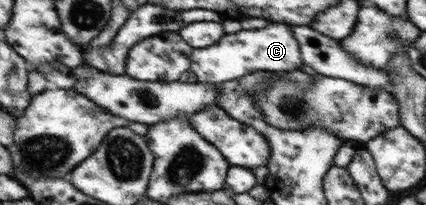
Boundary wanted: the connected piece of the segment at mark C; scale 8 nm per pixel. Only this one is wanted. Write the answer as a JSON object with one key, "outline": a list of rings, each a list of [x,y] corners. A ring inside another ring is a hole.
{"outline":[[[273,22],[273,24],[269,24],[267,28],[261,28],[261,30],[241,30],[241,32],[235,32],[235,34],[225,34],[217,44],[209,46],[209,50],[199,48],[199,50],[193,50],[193,54],[191,54],[191,70],[195,72],[197,82],[209,82],[209,84],[235,80],[235,78],[241,78],[245,74],[256,73],[255,70],[270,72],[271,74],[297,71],[302,66],[301,62],[303,60],[301,60],[297,40],[293,38],[293,30],[291,30],[291,26],[281,24],[281,22]]]}

